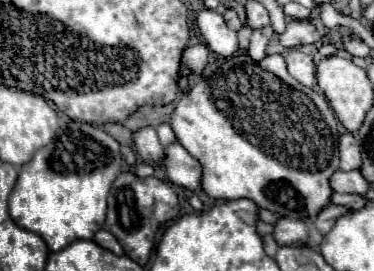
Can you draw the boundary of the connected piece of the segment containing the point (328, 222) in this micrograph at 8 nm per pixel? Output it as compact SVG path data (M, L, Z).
M328 205L318 217L316 217L316 221L314 221L314 225L316 225L316 229L320 231L320 233L328 233L332 227L334 227L334 223L336 223L336 219L340 217L340 215L346 215L348 213L348 209L346 207L340 207L340 205Z

